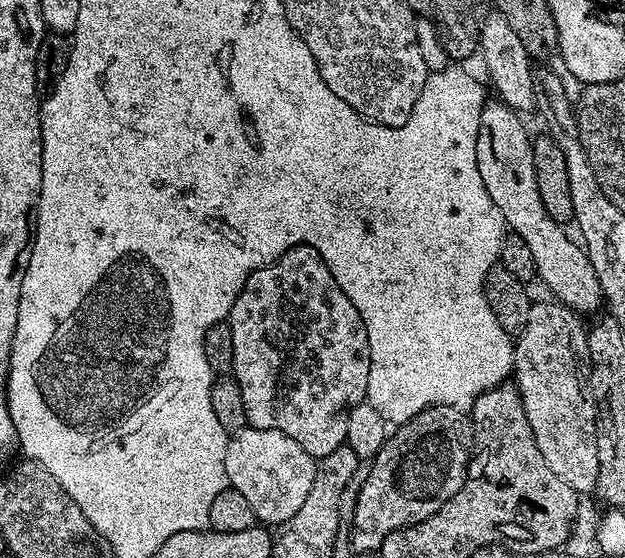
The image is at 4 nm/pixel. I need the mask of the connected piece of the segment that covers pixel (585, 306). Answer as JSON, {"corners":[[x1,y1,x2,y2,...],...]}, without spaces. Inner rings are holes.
{"corners":[[502,102,488,103,480,118,480,128,476,140,476,163,479,164,479,174,483,179,488,195,495,206,502,212,506,227,520,236,527,248,530,249,532,262,536,266,536,277,540,279,552,293,556,301,563,303,574,313,593,312,603,304,603,295,598,277,595,276,594,266,584,249,569,238,565,228,554,221,543,204,539,194,538,180,535,176,533,145,516,111]]}

